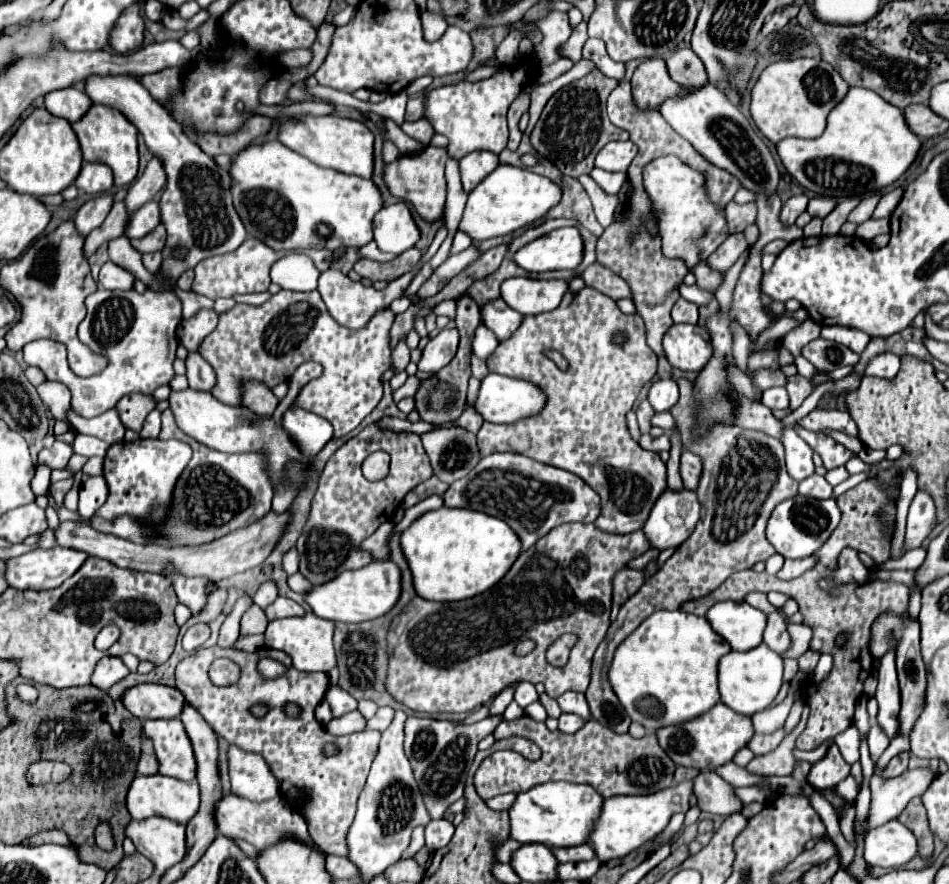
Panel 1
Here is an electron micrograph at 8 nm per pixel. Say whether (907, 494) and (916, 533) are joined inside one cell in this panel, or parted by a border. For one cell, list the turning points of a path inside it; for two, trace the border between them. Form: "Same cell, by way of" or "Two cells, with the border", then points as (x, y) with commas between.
Two cells, with the border (903, 528), (906, 526), (906, 518), (908, 515), (909, 507), (911, 506), (911, 501), (913, 501), (913, 499), (915, 498), (918, 489)

